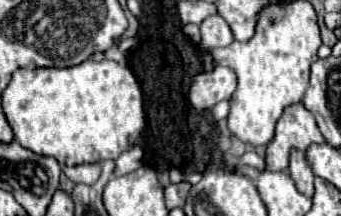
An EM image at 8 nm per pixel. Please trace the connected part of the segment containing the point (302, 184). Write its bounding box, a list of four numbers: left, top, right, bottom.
[290,150,314,198]

